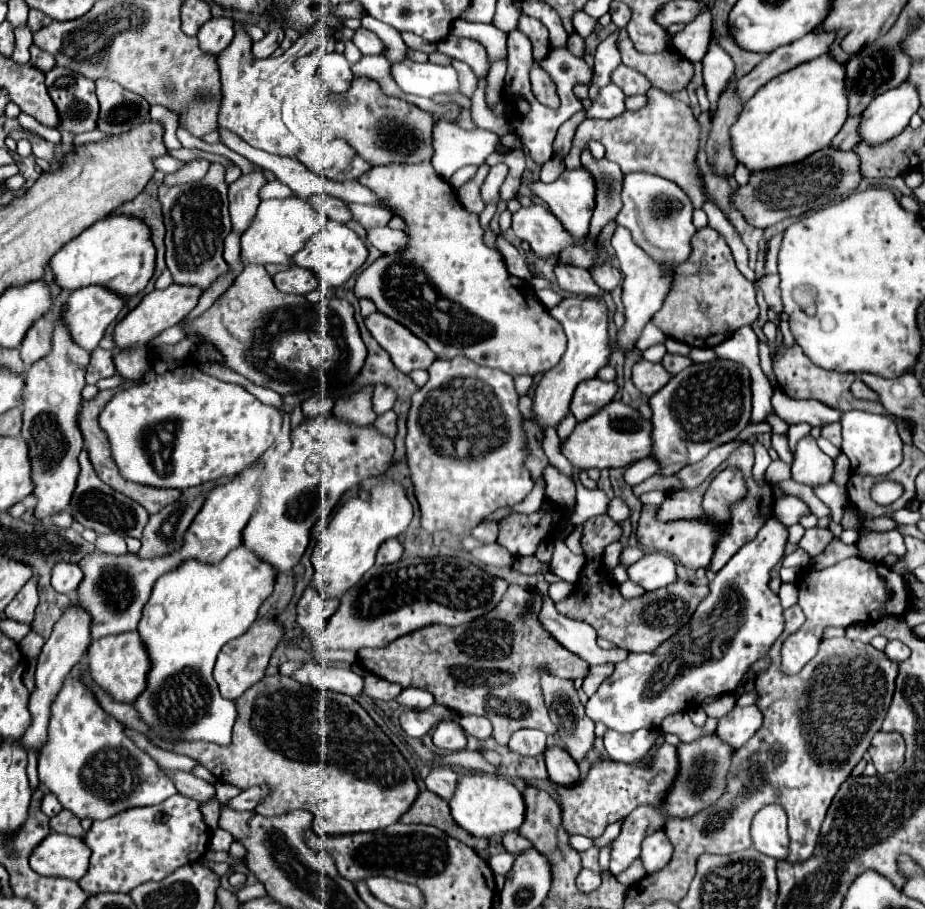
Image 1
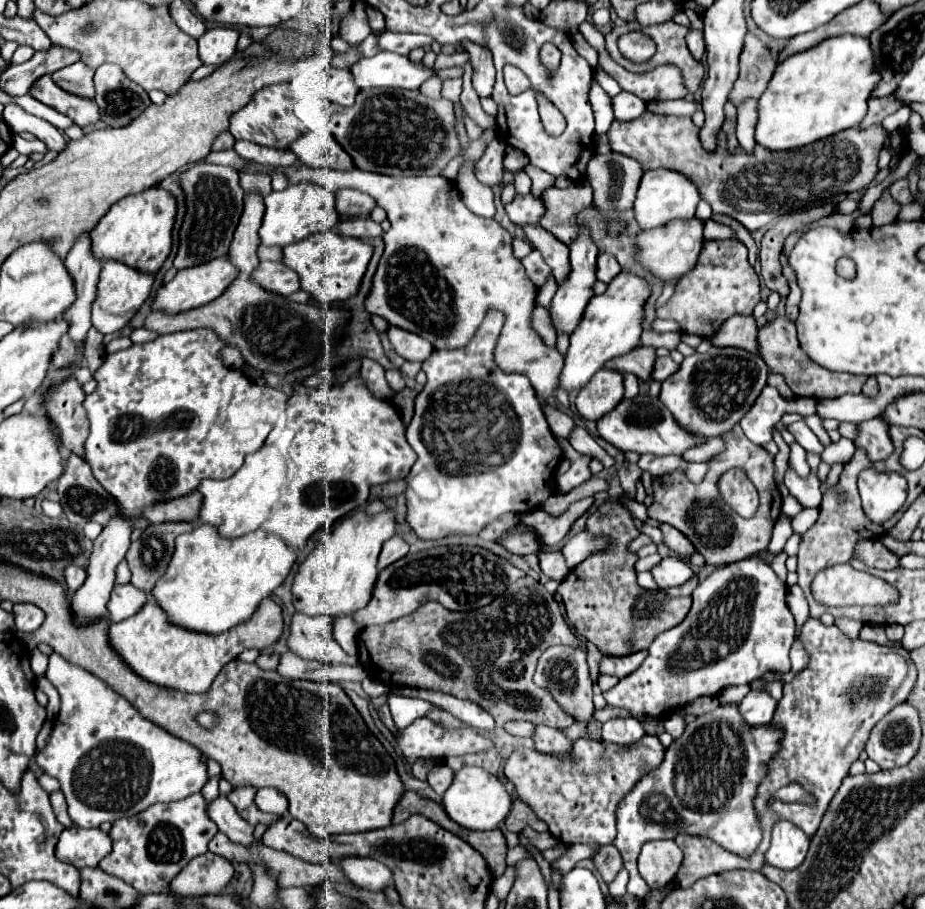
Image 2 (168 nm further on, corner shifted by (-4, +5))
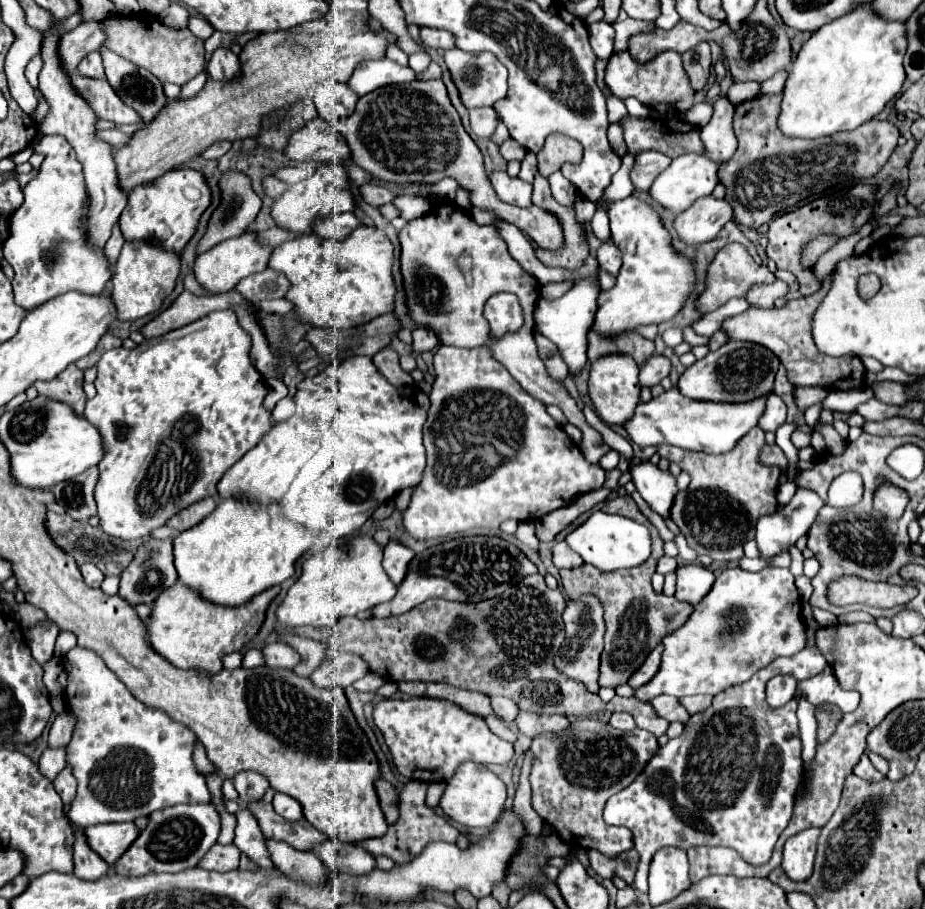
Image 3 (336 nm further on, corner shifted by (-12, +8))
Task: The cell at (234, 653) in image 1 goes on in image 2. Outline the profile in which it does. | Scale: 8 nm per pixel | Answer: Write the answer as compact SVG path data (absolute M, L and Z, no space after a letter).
M271 597L261 601L251 621L237 625L231 631L225 631L223 635L215 635L215 637L203 633L191 633L167 623L167 617L161 611L161 607L149 599L139 613L109 627L109 645L115 649L115 653L119 653L119 657L123 657L129 669L133 669L141 679L167 689L205 693L211 687L217 673L229 661L237 659L245 649L261 651L277 643L283 637L283 629L285 623L283 623L281 607Z

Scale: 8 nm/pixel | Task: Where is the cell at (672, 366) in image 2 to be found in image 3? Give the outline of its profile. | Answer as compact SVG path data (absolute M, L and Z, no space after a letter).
M653 354L653 356L641 366L639 384L651 388L651 386L659 384L665 376L669 376L669 370L671 370L671 362L669 362L665 356Z

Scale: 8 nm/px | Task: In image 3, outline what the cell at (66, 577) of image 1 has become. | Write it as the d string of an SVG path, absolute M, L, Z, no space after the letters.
M85 564L85 566L81 566L81 574L83 574L85 584L91 586L91 588L99 588L101 582L103 582L103 578L105 578L103 572L101 572L97 566L93 566L93 564Z

